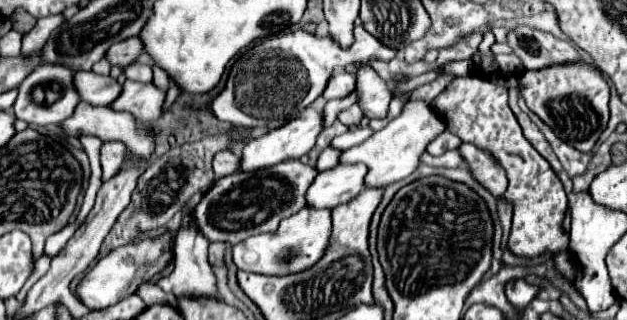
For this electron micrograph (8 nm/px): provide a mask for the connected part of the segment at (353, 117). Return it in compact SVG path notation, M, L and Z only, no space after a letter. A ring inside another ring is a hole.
M352 104L348 110L342 110L340 114L338 114L338 120L342 122L342 124L346 124L346 126L354 126L354 124L358 124L360 120L362 120L362 110L356 106L356 104Z

